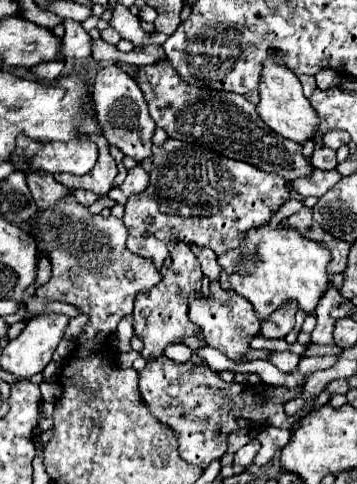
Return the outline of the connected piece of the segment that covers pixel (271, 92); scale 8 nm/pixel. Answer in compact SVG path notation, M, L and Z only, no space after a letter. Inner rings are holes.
M274 54L268 56L262 68L262 76L258 82L258 94L260 94L260 102L256 106L256 112L280 136L302 144L306 138L312 138L312 134L318 130L318 116L314 108L310 106L308 98L304 96L298 76L290 72L286 64L278 64L278 58L274 58Z

